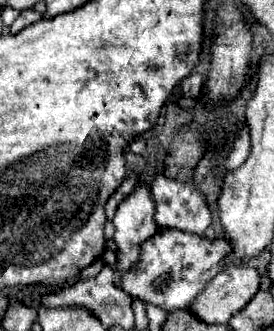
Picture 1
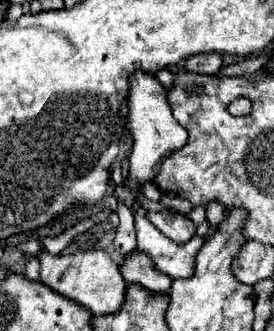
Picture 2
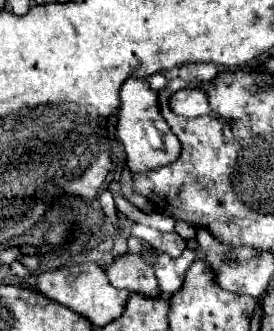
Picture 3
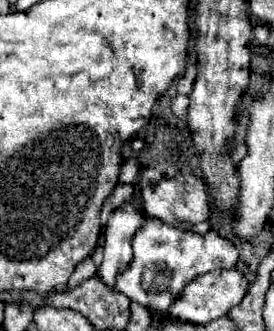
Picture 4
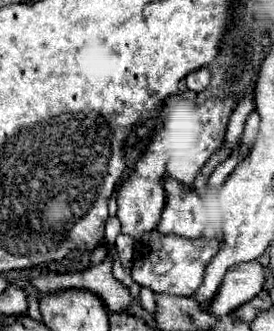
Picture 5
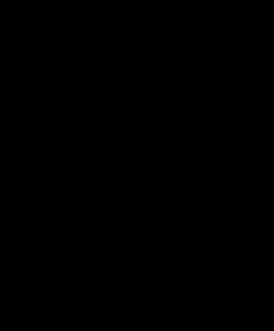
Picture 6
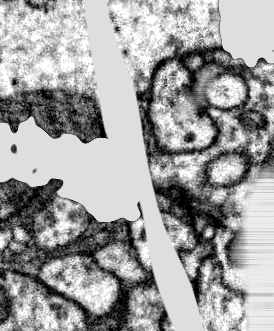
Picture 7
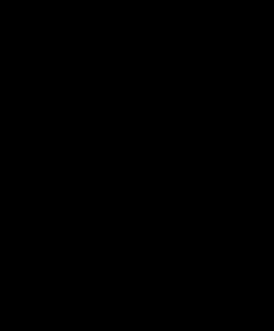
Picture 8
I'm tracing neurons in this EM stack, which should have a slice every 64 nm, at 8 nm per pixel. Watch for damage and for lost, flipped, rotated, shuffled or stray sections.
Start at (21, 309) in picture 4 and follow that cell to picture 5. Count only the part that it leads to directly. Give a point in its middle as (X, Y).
(13, 302)

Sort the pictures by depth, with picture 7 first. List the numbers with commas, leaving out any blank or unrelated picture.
7, 3, 2, 5, 1, 4

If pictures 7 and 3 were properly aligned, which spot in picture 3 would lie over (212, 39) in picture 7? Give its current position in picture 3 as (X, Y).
(174, 52)

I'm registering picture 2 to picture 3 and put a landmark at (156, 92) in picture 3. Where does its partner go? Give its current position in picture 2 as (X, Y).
(161, 81)

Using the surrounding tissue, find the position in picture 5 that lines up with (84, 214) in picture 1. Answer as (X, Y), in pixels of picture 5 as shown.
(88, 205)

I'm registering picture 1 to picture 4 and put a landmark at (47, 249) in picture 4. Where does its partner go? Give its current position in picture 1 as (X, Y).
(54, 252)

